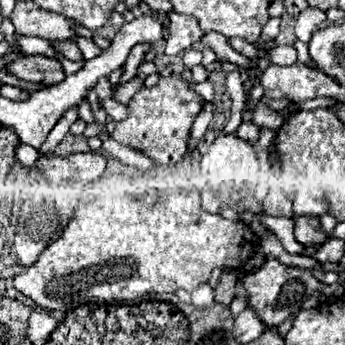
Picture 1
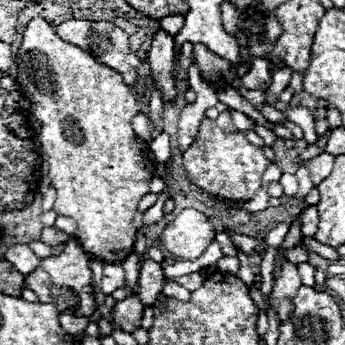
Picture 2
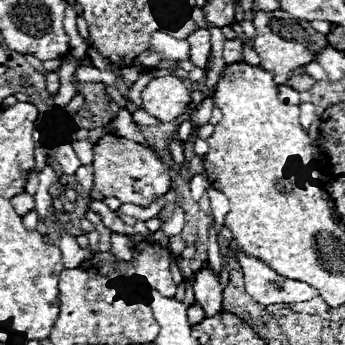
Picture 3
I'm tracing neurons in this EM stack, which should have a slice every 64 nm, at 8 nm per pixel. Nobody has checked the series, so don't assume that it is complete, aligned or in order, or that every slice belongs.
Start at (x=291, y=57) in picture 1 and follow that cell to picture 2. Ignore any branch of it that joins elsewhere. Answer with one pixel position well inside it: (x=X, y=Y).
(x=306, y=272)

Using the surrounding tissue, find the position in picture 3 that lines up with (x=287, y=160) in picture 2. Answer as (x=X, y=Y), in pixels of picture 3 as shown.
(x=71, y=182)

